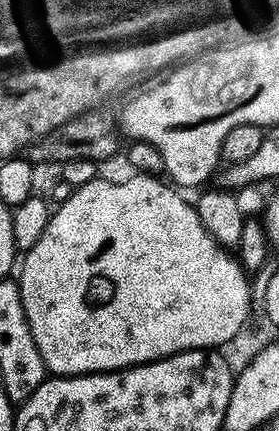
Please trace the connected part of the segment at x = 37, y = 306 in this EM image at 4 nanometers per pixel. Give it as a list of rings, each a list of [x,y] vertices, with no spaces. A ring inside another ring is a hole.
[[[130,177],[134,178],[128,179],[127,182],[95,180],[77,187],[71,193],[74,195],[59,210],[57,207],[51,213],[48,228],[44,228],[44,236],[40,236],[40,240],[36,240],[36,244],[30,250],[25,251],[24,257],[21,259],[20,285],[24,300],[24,312],[28,316],[28,324],[32,328],[36,348],[51,375],[105,374],[112,370],[125,370],[128,366],[142,366],[145,362],[155,362],[185,350],[222,348],[225,342],[232,341],[241,332],[246,317],[250,312],[252,313],[251,279],[248,277],[247,271],[227,247],[219,246],[216,239],[206,231],[204,224],[200,222],[197,209],[191,203],[189,206],[178,195],[181,193],[173,185],[163,181],[161,177]]]

